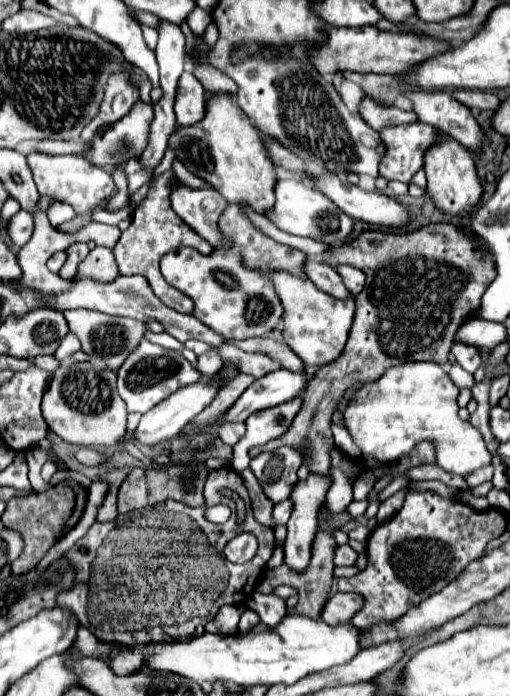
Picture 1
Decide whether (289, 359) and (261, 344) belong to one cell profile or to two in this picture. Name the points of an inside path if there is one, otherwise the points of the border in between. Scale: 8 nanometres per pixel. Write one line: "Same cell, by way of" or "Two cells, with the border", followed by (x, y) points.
Same cell, by way of (275, 348)

